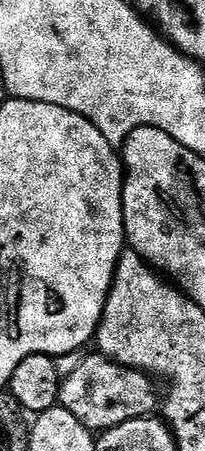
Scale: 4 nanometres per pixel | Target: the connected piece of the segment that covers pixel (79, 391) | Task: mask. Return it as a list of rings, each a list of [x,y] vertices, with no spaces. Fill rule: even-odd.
[[[100,353],[92,354],[86,354],[82,358],[81,364],[76,366],[75,371],[69,376],[62,378],[61,397],[59,400],[59,405],[63,409],[75,413],[75,417],[79,417],[79,421],[83,421],[86,429],[94,433],[110,431],[115,425],[123,425],[123,421],[143,419],[152,416],[158,410],[159,391],[153,388],[154,380],[150,376],[135,367],[125,367],[121,363],[115,363],[112,359],[108,359],[106,355]]]

